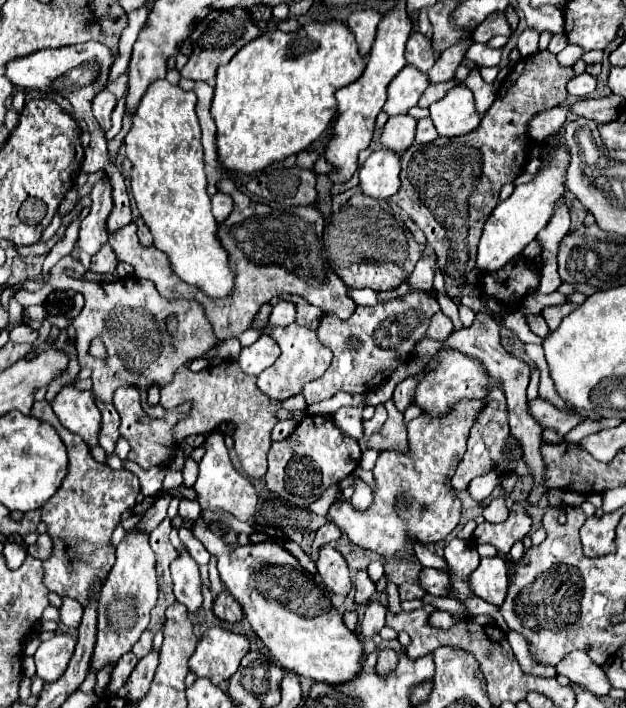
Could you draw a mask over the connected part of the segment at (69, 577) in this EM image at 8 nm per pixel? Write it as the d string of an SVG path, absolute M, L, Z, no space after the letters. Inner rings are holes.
M47 401L35 403L31 415L57 429L69 455L69 469L61 489L57 489L57 493L43 505L43 521L53 539L53 557L45 561L45 587L55 591L59 597L67 595L77 599L81 605L87 605L93 587L107 577L115 563L115 549L109 543L111 533L121 523L123 511L135 505L139 479L127 469L113 471L111 467L97 463L85 441L75 433L69 433L69 429L57 421L57 415Z

